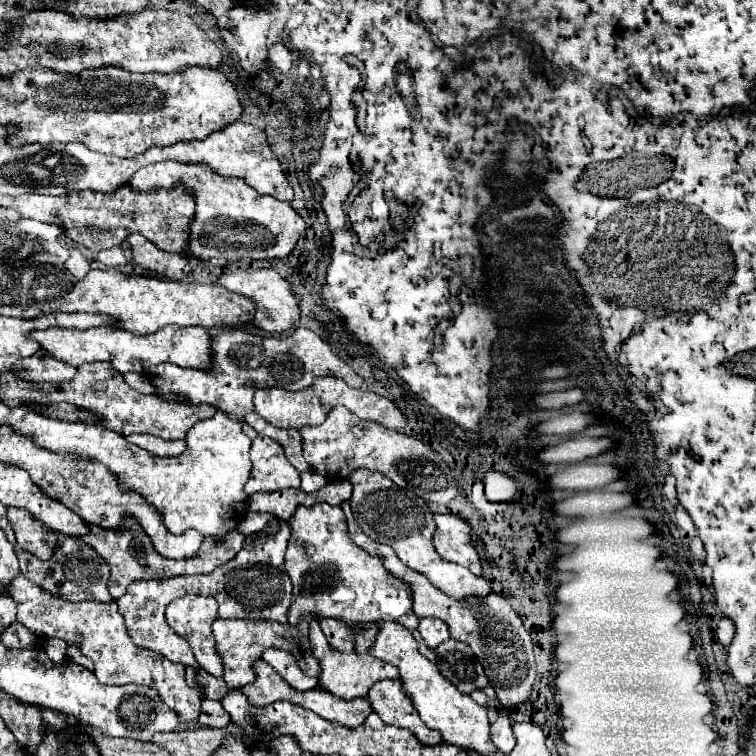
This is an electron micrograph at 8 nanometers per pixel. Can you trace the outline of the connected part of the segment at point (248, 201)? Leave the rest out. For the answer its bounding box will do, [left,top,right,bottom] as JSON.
[130,161,306,261]

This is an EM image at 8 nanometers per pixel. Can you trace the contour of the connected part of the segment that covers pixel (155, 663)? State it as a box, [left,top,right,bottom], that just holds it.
[8,575,202,723]

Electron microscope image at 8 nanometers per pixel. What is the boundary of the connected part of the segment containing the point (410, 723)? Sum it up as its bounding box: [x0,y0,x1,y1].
[368,679,444,745]

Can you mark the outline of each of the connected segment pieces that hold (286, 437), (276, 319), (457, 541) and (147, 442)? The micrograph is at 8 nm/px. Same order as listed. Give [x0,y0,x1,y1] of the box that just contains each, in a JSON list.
[[244,411,310,471],[222,269,300,333],[432,515,480,575],[126,435,186,457]]

